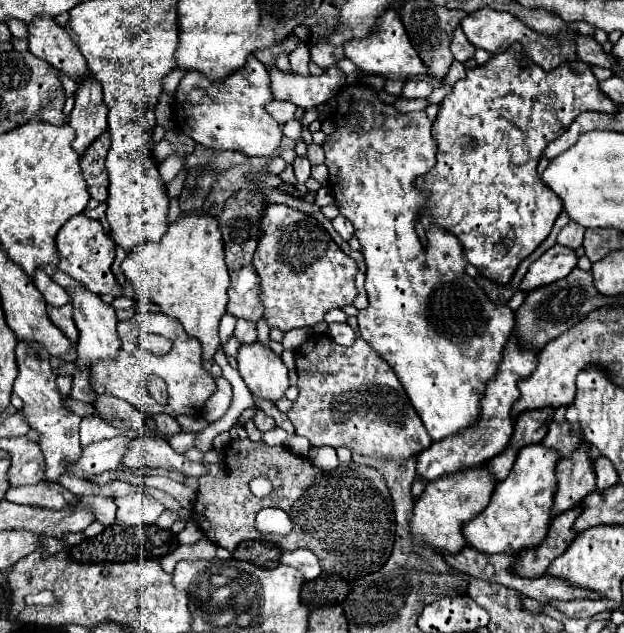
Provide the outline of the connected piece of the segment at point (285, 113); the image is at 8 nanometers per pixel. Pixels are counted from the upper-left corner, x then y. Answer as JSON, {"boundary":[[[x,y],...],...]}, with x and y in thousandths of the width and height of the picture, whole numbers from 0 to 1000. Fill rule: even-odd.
{"boundary":[[[431,160],[431,163],[425,166],[425,175],[428,175],[447,197],[460,194],[463,188],[470,188],[473,172],[476,172],[473,166],[457,163],[457,160]]]}

